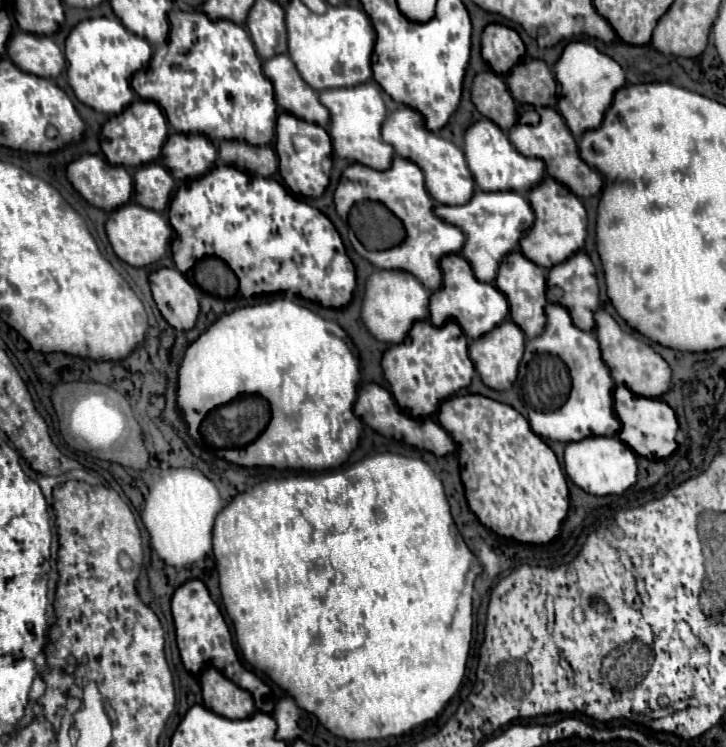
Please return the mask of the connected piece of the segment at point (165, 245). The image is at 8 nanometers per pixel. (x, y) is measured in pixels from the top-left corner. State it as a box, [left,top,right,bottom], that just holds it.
[105,202,173,268]

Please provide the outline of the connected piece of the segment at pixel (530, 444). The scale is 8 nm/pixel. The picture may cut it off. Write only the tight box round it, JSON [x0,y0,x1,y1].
[439,394,569,544]

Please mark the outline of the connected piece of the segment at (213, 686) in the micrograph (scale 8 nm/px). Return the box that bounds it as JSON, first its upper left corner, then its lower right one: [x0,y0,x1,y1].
[199,670,257,720]

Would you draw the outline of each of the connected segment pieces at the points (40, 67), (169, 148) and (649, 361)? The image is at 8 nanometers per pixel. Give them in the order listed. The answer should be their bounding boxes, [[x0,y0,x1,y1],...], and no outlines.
[[7,30,67,78],[161,132,217,180],[595,308,671,398]]

